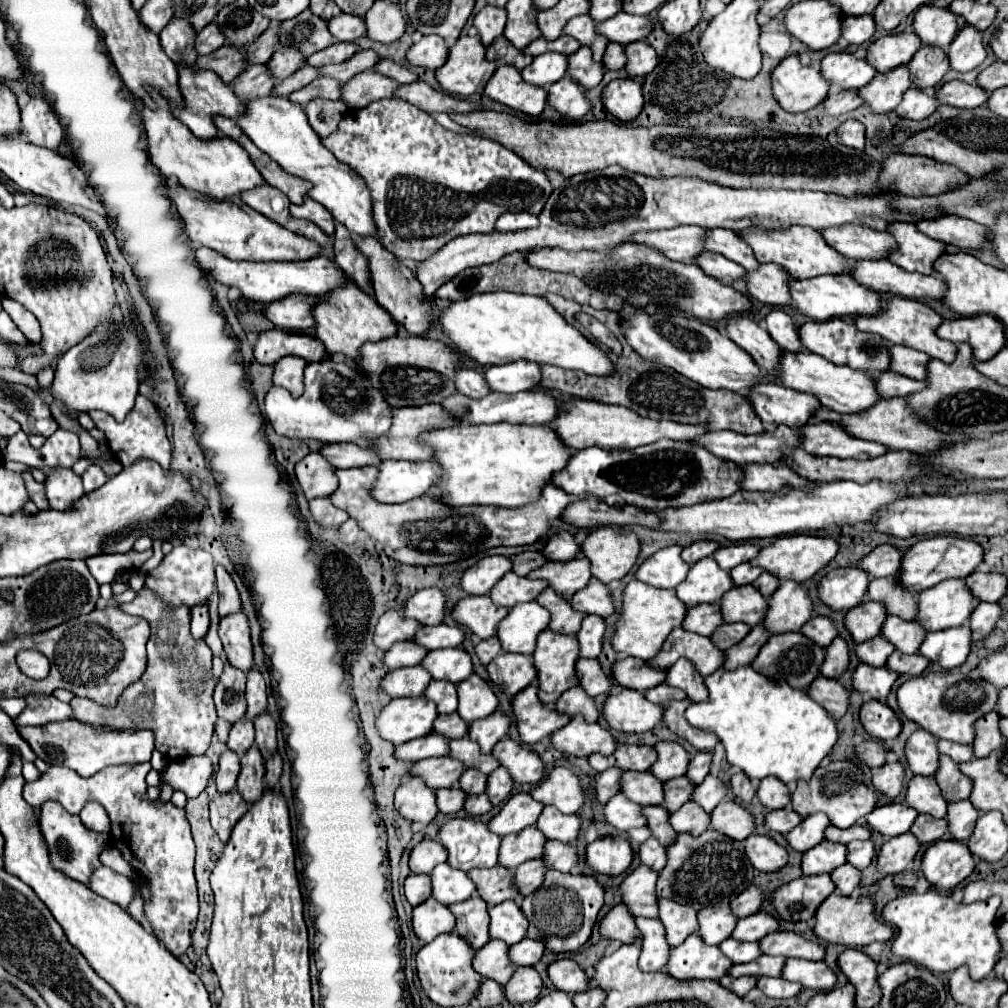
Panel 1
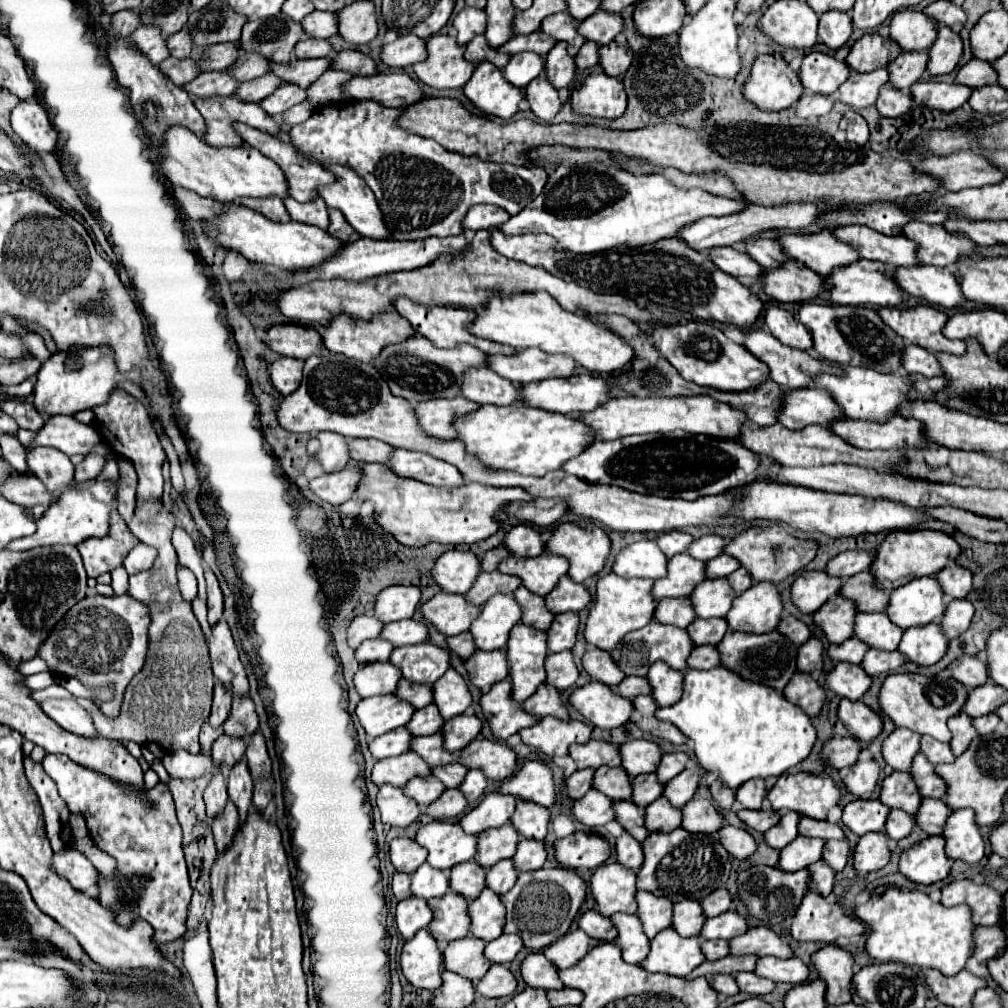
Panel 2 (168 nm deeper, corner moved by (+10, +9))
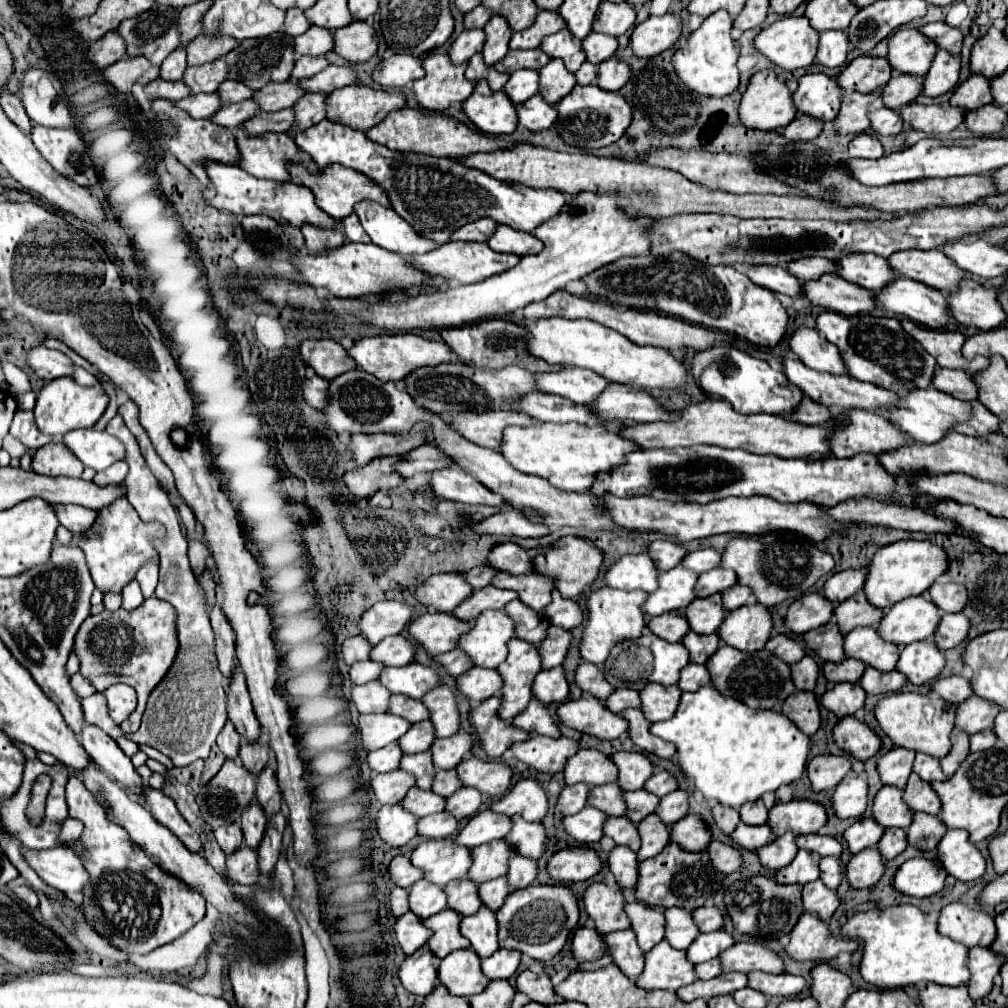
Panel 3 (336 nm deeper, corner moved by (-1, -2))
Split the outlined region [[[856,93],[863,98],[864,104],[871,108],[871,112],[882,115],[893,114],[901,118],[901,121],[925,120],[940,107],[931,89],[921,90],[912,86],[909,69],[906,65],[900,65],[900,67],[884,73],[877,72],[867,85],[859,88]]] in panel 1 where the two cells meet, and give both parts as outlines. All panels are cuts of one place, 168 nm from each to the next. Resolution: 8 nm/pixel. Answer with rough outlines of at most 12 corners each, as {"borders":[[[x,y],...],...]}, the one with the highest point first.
{"borders":[[[900,65],[877,72],[856,93],[871,112],[891,115],[911,86]],[[911,86],[893,115],[919,122],[939,107],[931,89]]]}

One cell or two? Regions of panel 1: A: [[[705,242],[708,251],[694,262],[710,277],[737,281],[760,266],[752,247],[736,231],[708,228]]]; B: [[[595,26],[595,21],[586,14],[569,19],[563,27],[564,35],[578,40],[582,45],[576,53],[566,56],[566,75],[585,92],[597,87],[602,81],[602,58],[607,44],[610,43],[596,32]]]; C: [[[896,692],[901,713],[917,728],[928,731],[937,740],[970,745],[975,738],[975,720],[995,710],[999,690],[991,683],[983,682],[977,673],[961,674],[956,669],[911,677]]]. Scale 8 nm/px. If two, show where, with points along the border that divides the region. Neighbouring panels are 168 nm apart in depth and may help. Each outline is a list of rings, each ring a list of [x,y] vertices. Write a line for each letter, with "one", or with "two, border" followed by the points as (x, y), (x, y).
A: two, border (708, 251), (722, 254), (737, 262), (747, 271)
B: two, border (582, 46), (585, 46), (590, 51), (591, 56), (597, 62), (601, 62)
C: one

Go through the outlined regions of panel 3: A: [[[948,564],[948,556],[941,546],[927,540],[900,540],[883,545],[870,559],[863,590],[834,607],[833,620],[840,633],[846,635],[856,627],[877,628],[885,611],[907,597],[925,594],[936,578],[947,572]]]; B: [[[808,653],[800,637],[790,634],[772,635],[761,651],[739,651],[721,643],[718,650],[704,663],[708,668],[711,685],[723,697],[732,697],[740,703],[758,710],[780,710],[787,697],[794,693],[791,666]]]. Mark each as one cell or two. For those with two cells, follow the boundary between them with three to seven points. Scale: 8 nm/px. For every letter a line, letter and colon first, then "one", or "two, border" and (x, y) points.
A: two, border (863, 590), (865, 598), (883, 612)
B: two, border (764, 648), (786, 661), (790, 666)

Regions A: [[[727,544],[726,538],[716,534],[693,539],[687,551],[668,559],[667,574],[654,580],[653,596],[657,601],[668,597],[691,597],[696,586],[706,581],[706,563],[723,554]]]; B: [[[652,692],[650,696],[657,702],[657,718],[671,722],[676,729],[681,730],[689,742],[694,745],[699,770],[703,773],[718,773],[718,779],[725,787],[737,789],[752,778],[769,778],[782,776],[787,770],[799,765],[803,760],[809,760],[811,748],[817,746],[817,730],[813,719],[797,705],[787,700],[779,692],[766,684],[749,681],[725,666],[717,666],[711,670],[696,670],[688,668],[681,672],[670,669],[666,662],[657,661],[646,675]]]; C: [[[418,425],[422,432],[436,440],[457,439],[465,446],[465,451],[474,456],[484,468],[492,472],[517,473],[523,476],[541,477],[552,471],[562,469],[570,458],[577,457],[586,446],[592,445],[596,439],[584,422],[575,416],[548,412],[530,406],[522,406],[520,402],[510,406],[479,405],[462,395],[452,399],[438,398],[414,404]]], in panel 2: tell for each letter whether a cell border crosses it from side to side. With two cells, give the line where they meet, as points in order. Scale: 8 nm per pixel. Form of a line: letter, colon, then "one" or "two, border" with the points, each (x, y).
A: two, border (685, 551), (696, 557), (706, 562)
B: two, border (684, 672), (683, 689), (680, 698), (672, 704), (660, 707)
C: two, border (480, 405), (472, 412), (460, 415), (452, 423), (456, 438)

